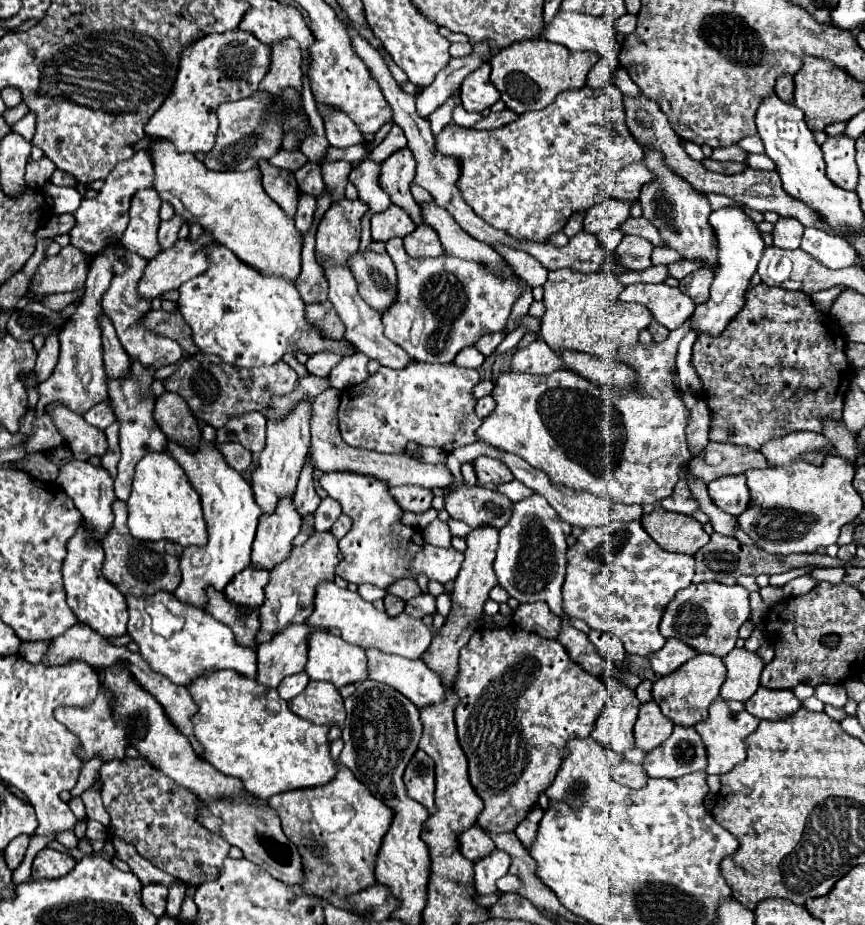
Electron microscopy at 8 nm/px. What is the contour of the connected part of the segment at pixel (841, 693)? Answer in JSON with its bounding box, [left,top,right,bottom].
[814,684,848,708]

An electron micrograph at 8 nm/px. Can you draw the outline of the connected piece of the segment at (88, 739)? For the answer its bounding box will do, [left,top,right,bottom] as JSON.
[54,686,146,762]

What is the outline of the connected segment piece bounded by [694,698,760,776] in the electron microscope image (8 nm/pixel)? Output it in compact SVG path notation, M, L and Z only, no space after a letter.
M716 698L710 706L710 716L706 718L706 722L698 722L694 728L700 734L706 754L708 754L708 774L726 774L728 770L732 770L732 766L736 766L738 762L744 762L746 758L746 736L752 734L756 730L756 726L760 724L760 720L748 712L732 712L726 704L726 700Z

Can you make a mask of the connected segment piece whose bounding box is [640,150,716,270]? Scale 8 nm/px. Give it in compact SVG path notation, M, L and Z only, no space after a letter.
M646 150L644 154L644 162L648 162L652 170L656 170L656 182L652 182L652 186L644 186L644 194L640 194L644 216L652 218L664 242L672 250L678 250L680 254L684 254L684 258L704 258L706 266L710 270L716 270L716 234L708 222L708 216L712 212L708 200L698 190L692 190L692 186L688 186L688 182L684 182L680 176L672 174L672 170L666 170L664 158L660 158L660 154L656 156L656 152L650 150Z

